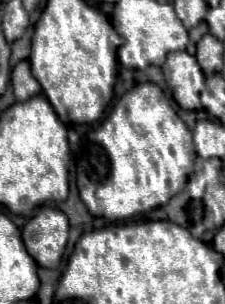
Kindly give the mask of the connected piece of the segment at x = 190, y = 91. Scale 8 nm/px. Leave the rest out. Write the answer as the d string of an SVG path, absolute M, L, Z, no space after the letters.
M184 50L168 54L166 62L162 64L162 74L166 82L172 86L174 100L184 110L202 110L200 92L206 88L206 78L194 56L190 56Z

